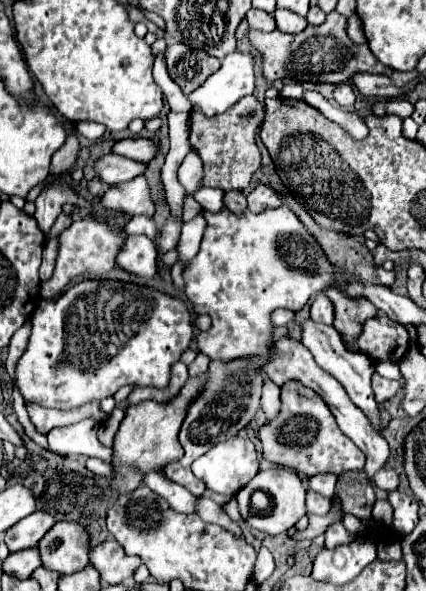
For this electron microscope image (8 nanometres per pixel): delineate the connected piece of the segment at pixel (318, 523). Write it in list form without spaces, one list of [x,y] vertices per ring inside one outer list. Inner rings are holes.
[[[336,508],[330,510],[328,516],[315,516],[313,514],[307,514],[309,518],[308,527],[304,532],[294,532],[292,540],[310,540],[310,538],[316,538],[319,535],[324,534],[324,530],[336,520],[336,518],[342,518],[342,512],[338,512]]]

